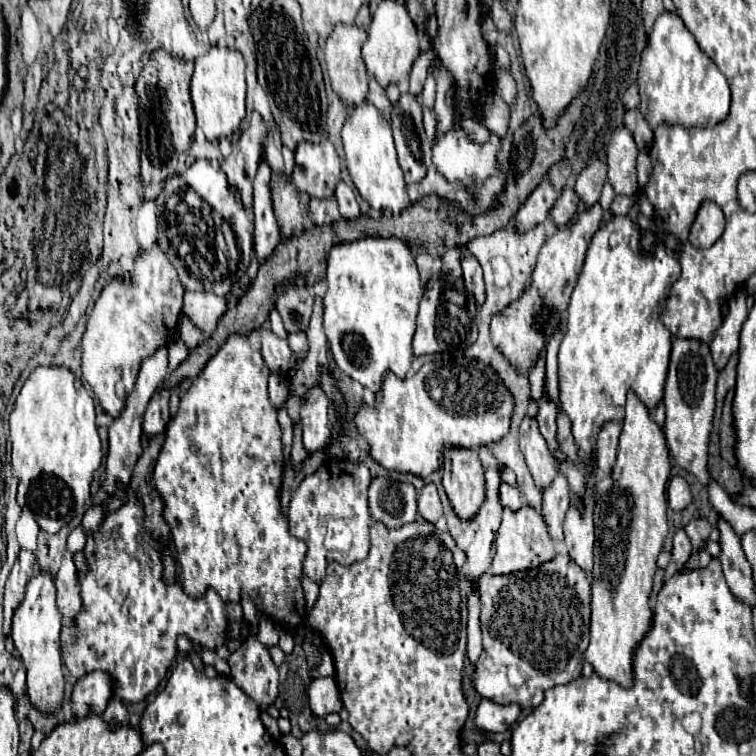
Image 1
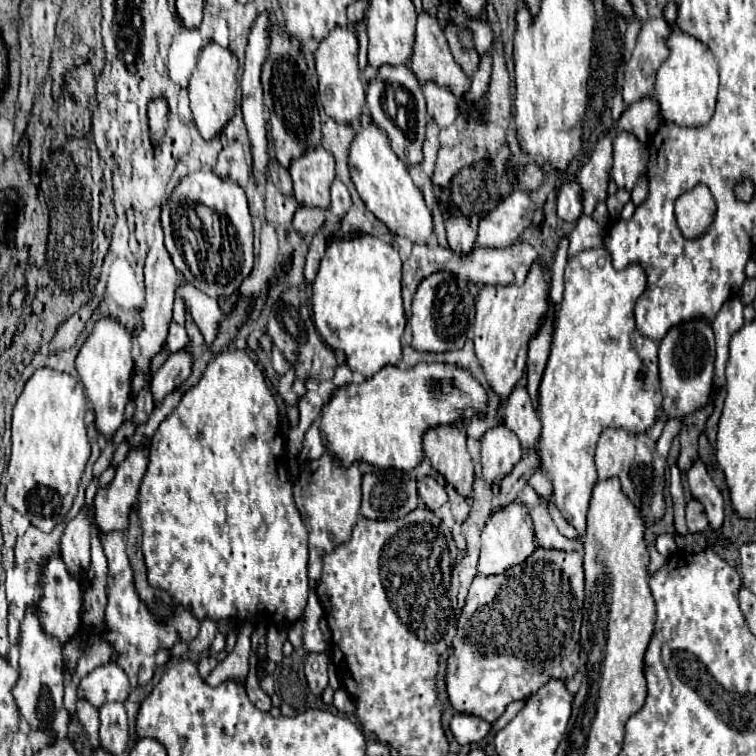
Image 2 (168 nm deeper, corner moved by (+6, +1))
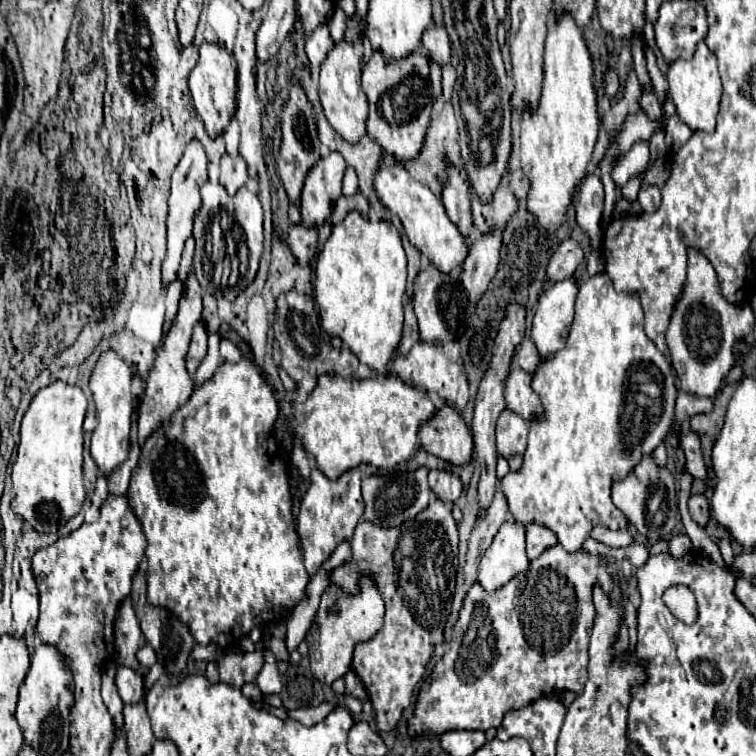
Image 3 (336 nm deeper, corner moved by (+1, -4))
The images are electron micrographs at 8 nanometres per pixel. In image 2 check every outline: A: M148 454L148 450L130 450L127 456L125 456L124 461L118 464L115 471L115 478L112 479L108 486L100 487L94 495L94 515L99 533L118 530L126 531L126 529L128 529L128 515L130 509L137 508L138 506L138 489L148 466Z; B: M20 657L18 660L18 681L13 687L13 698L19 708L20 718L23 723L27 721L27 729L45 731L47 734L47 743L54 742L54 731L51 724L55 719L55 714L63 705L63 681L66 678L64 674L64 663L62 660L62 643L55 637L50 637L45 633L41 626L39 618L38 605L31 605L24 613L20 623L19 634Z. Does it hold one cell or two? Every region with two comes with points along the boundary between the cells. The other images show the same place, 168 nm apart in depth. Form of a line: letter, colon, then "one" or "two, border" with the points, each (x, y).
A: one
B: one

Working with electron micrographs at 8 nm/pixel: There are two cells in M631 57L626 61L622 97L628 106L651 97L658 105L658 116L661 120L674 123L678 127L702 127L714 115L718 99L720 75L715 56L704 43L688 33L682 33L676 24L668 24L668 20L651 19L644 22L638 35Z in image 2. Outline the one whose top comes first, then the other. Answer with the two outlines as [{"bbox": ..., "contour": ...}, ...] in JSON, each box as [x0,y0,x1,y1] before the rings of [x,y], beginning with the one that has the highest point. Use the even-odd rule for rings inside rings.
[{"bbox":[622,19,670,106],"contour":[[[651,19],[644,22],[635,49],[626,61],[622,97],[628,106],[651,97],[658,66],[668,56],[666,36],[670,34],[668,20]]]},{"bbox":[651,24,720,127],"contour":[[[670,24],[666,49],[669,54],[658,66],[651,94],[658,105],[658,116],[678,127],[702,127],[713,117],[718,99],[720,75],[715,56],[704,43],[682,33],[676,24]]]}]

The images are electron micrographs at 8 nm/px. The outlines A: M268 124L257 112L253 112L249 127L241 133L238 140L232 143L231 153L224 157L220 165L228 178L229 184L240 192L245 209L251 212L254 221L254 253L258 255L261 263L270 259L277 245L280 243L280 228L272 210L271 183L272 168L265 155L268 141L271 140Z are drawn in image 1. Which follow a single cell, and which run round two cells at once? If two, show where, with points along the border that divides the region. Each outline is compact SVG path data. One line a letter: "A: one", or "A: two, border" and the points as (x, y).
A: two, border (264, 153), (260, 158), (254, 175), (250, 211)

